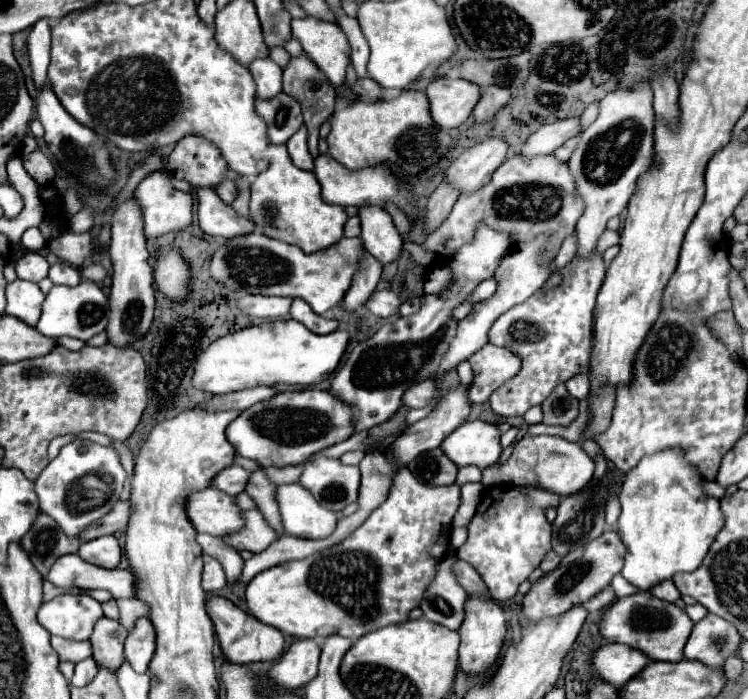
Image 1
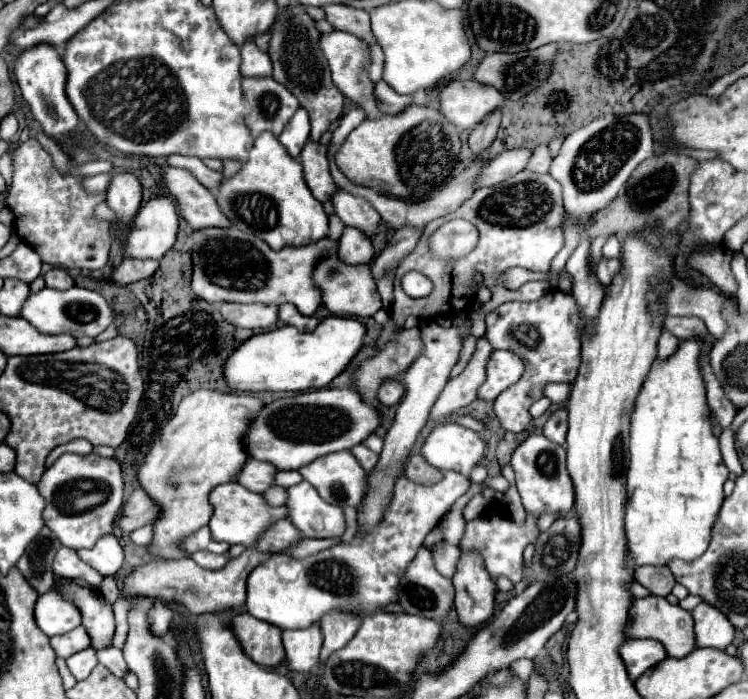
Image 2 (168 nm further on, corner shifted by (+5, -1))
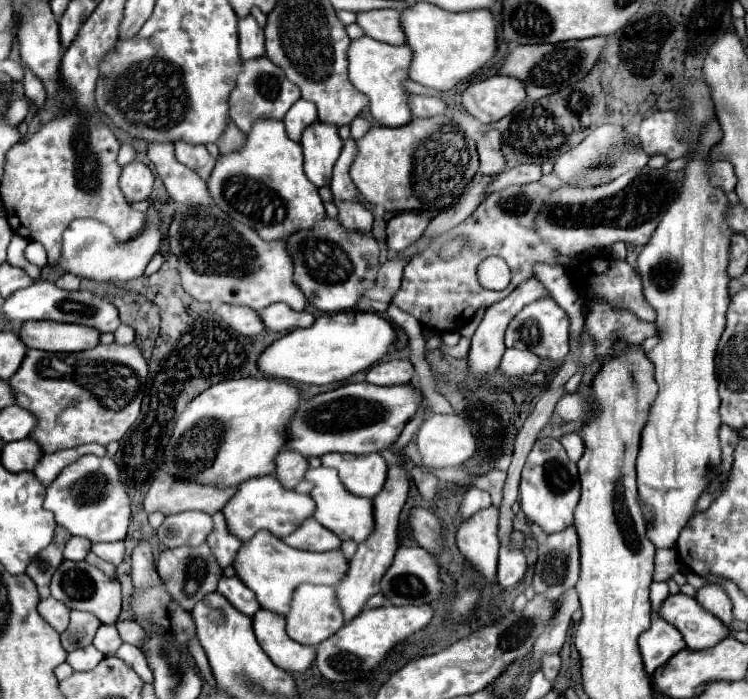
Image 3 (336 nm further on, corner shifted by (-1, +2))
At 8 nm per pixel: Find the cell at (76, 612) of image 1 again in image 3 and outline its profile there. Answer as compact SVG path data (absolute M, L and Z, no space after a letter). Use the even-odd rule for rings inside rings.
M47 597L47 599L41 599L41 601L39 601L37 611L39 611L39 615L41 615L55 631L63 633L63 631L67 629L71 609L69 609L65 603L59 603L57 599Z

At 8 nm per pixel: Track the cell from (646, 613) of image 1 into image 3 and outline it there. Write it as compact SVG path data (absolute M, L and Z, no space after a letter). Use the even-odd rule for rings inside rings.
M683 593L669 595L659 607L659 615L679 629L689 649L709 649L729 637L727 627L723 627L719 619L703 611L695 599Z

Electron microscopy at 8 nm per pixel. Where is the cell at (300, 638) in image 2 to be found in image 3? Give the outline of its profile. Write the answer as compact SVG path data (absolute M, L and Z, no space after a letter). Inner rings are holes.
M303 585L295 591L291 615L287 615L287 635L293 641L317 647L321 641L335 635L341 627L343 627L343 615L339 611L339 605L335 603L335 587Z

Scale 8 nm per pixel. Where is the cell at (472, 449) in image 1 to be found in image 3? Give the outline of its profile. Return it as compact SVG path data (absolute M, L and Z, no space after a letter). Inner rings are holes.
M429 415L415 437L423 463L429 467L463 465L477 447L471 425L459 415Z

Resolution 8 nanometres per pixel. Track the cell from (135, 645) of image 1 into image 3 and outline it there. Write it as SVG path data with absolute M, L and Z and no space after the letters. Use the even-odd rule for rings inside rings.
M203 543L203 547L165 549L159 555L157 571L159 571L159 575L161 575L163 583L165 583L165 589L171 595L171 599L175 603L179 603L185 611L191 611L197 601L201 601L203 597L213 593L215 591L215 583L219 581L219 575L223 575L223 571L215 563L215 557L211 555L211 549L207 547L207 543Z

